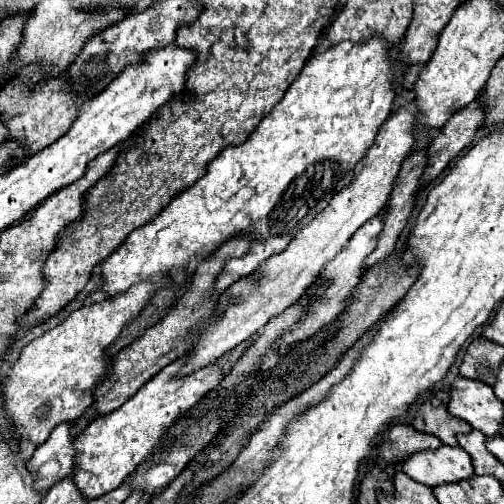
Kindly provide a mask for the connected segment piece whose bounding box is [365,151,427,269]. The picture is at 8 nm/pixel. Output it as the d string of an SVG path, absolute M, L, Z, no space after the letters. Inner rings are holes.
M419 151L407 157L401 165L401 171L397 175L397 181L393 183L393 193L387 199L387 215L383 221L381 237L377 239L377 249L365 259L365 269L377 265L385 257L389 257L395 249L395 241L403 227L407 225L407 219L411 215L415 195L419 191L419 179L427 165L427 153Z

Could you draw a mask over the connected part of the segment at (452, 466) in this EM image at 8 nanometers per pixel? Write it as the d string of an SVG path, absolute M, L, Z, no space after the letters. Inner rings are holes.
M441 445L433 451L419 451L399 463L399 469L411 479L435 487L439 483L455 483L473 475L471 457L461 447Z

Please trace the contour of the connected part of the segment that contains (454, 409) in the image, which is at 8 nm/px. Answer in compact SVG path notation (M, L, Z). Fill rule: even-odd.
M459 375L453 381L449 395L451 399L447 409L451 415L467 421L473 429L483 431L487 437L499 435L503 423L503 401L495 397L493 387Z

